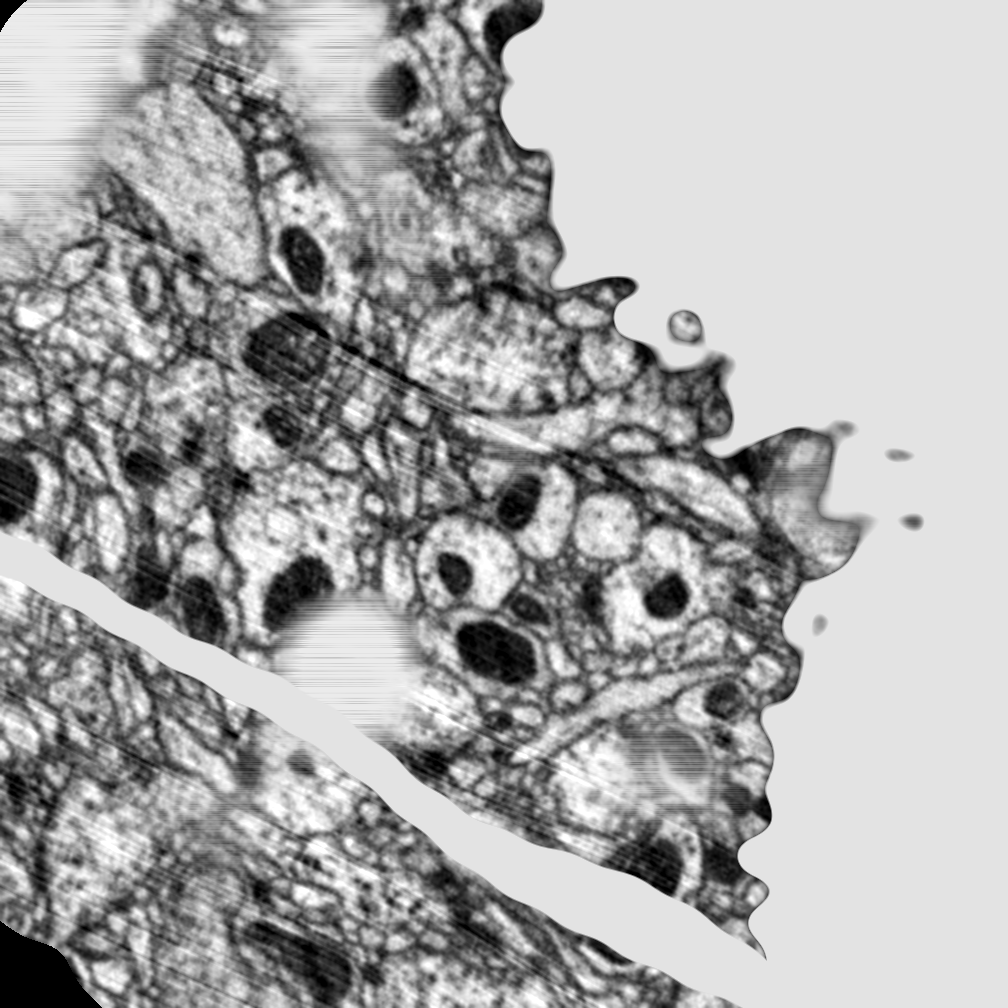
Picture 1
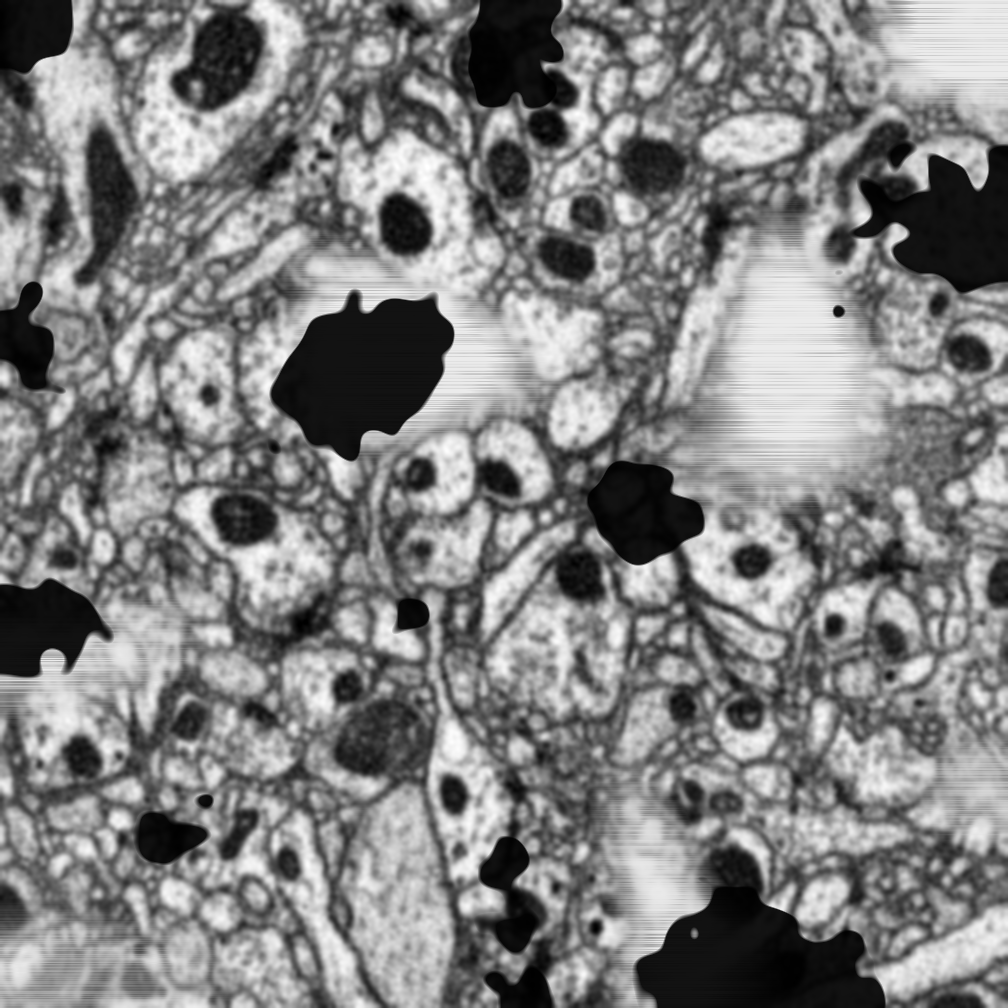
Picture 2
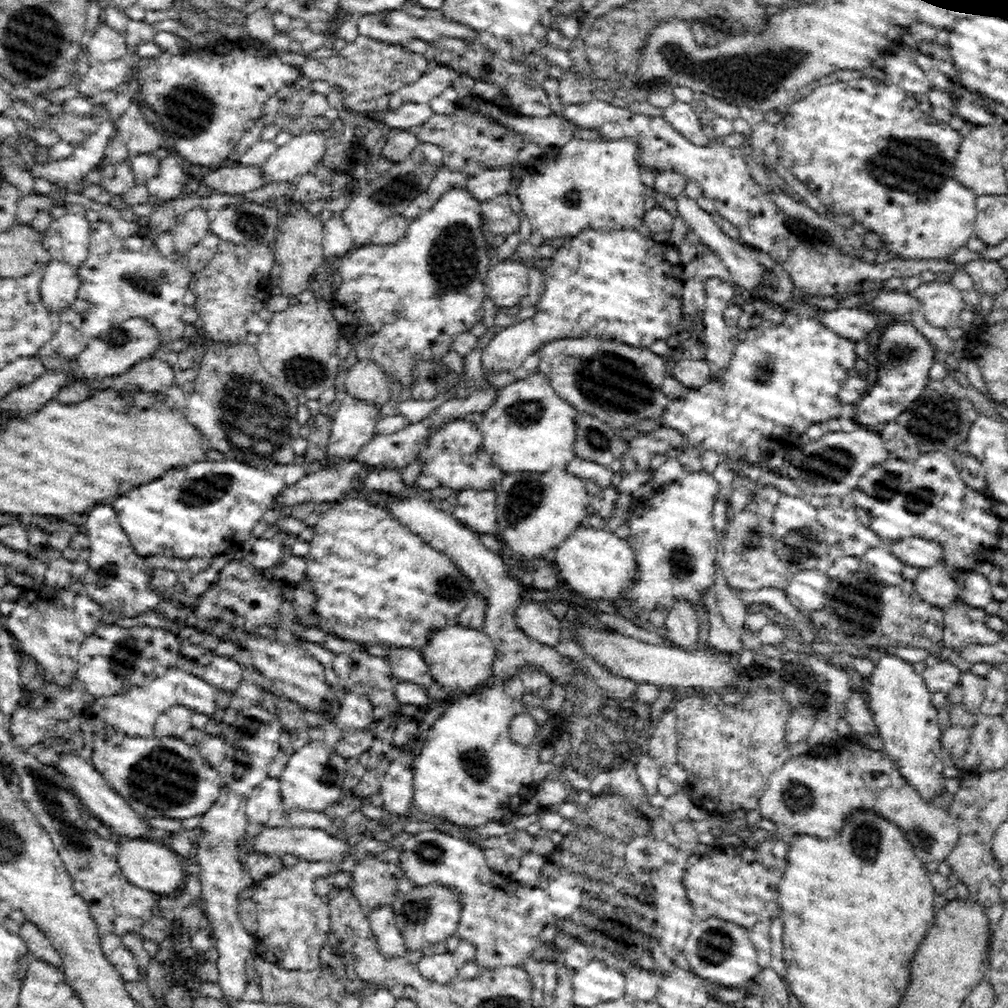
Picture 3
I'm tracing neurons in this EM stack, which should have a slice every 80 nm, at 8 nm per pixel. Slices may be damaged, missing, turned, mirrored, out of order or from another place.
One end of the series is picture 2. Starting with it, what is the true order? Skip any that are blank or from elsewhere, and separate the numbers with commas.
2, 3, 1

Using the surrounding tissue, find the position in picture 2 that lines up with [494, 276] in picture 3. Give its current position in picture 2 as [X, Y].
[276, 483]

